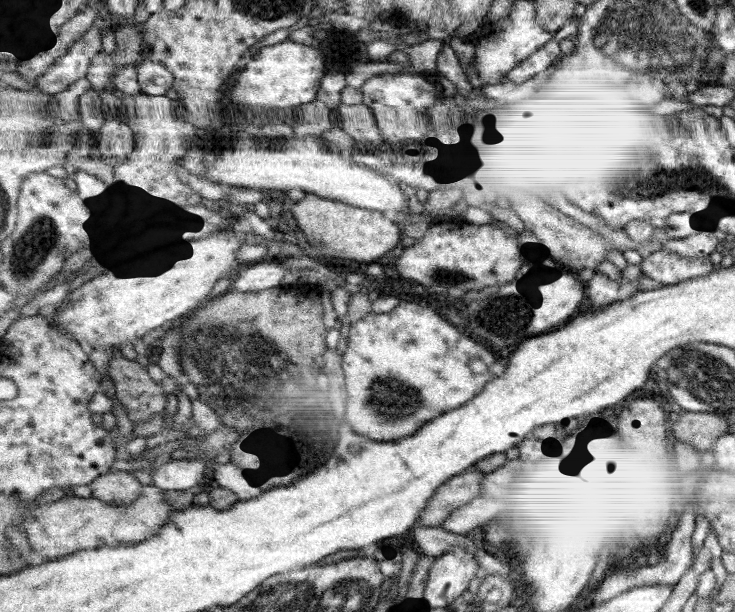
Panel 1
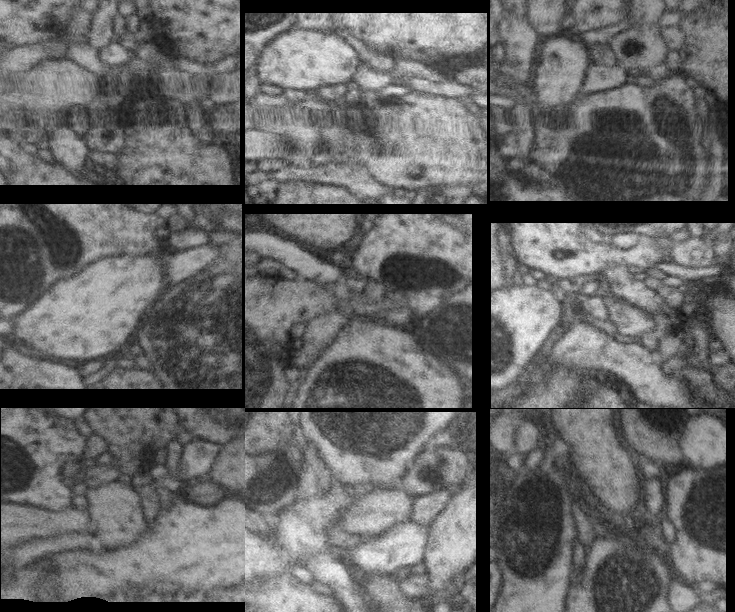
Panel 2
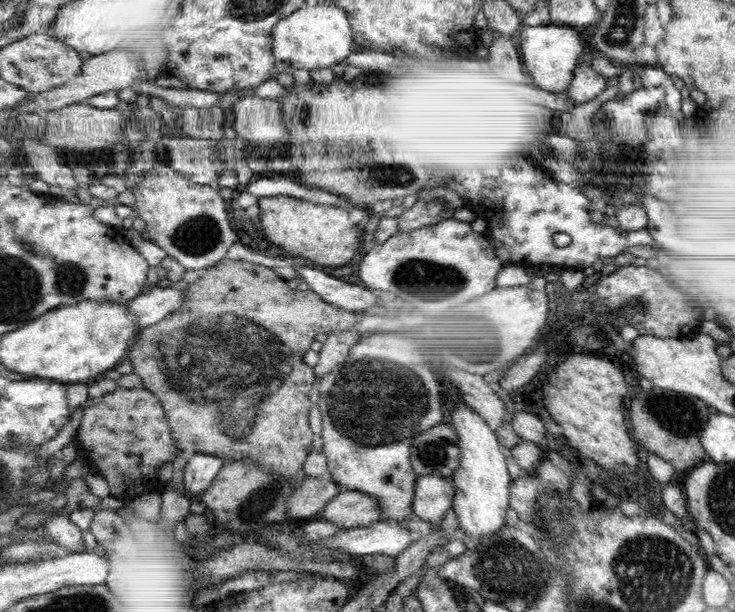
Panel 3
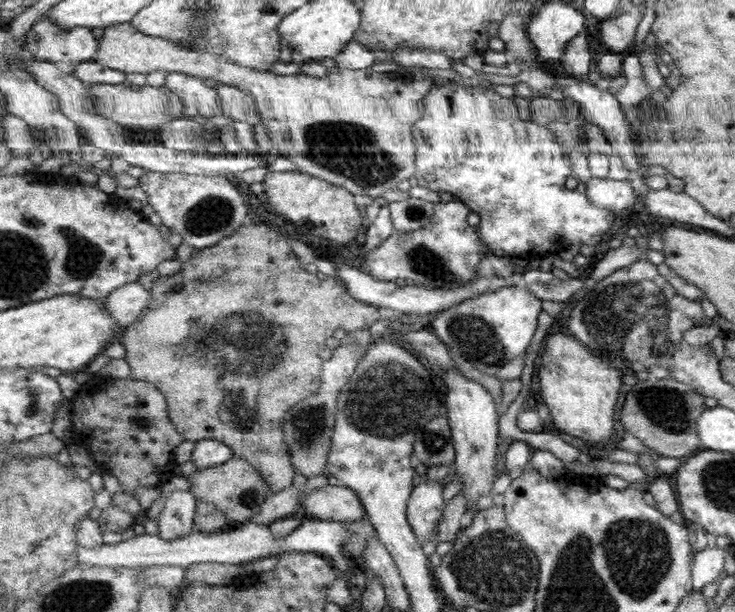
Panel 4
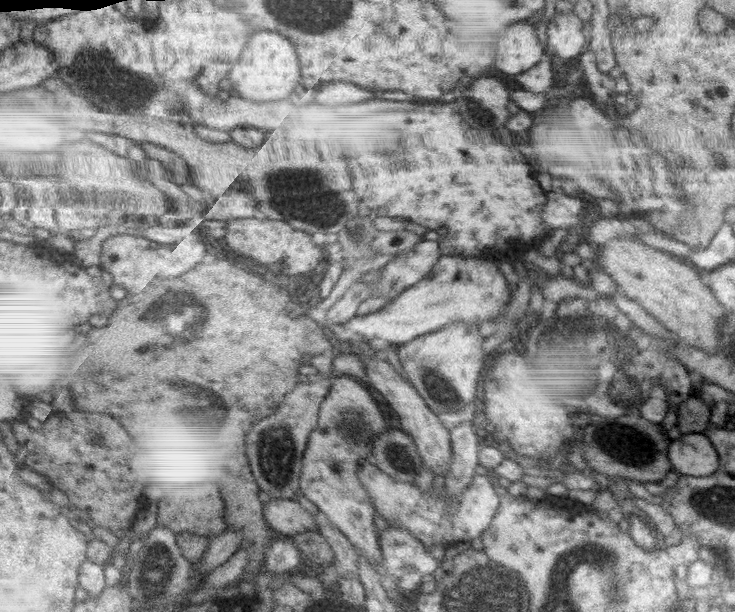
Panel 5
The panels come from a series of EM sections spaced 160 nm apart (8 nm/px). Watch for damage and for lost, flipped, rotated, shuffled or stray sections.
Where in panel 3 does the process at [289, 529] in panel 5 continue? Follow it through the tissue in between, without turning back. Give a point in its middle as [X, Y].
[353, 509]

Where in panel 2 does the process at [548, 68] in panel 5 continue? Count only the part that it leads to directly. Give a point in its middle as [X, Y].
[601, 78]

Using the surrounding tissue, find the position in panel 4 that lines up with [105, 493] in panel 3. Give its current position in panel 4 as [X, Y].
[112, 479]

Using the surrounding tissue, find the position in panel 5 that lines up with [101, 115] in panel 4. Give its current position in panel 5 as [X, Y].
[48, 177]

